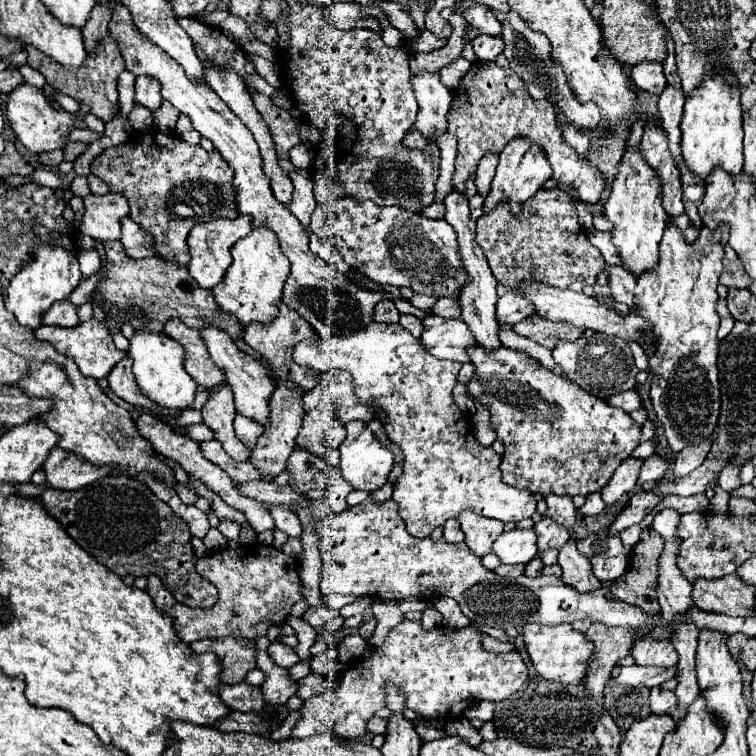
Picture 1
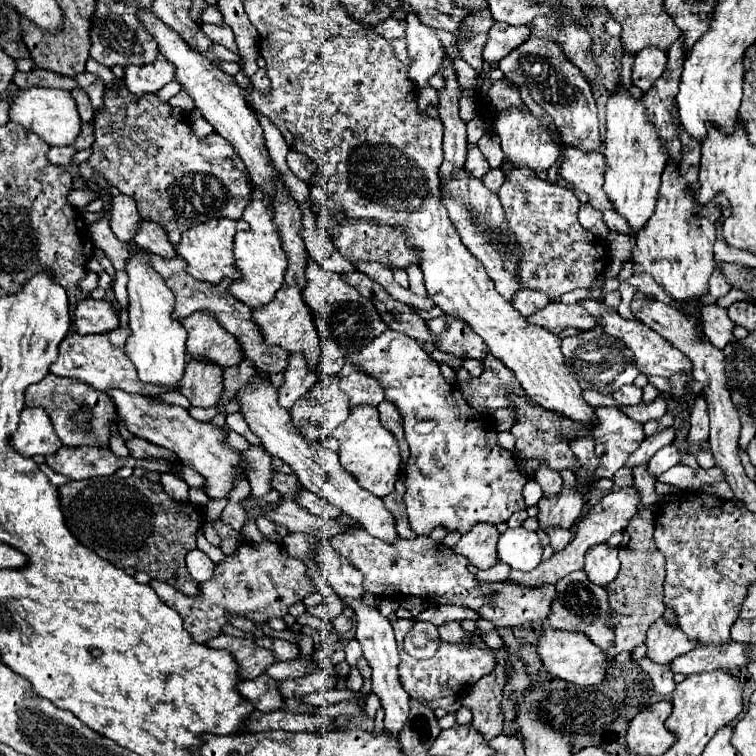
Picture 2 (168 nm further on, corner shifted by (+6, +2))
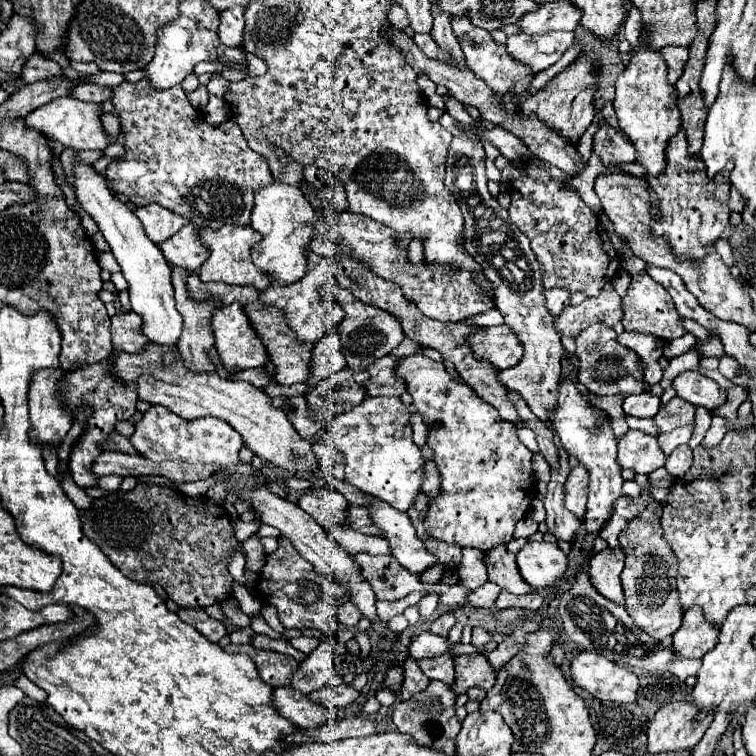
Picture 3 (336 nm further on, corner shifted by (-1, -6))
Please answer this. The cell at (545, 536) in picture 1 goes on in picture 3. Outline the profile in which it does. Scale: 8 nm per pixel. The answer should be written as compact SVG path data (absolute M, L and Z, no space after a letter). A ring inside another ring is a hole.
M576 466L566 480L564 504L580 520L586 514L586 490L588 490L588 472L586 468Z

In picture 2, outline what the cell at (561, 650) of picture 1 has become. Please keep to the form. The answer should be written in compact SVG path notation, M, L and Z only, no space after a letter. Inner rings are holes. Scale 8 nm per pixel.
M547 628L539 640L537 650L541 654L545 670L565 682L577 686L595 686L607 678L609 664L605 654L599 648L595 648L595 644L591 644L591 640L587 640L587 636L583 636L581 632L563 632L563 630Z

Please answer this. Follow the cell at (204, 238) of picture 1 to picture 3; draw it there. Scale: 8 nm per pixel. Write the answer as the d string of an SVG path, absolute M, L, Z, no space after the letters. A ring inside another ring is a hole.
M226 224L218 230L212 230L212 228L206 228L202 234L200 234L200 242L202 246L208 248L210 256L206 258L206 262L202 264L200 268L200 278L202 282L226 282L226 284L238 284L238 286L244 286L244 284L250 284L254 286L256 290L266 290L270 286L270 278L266 274L262 274L254 264L252 264L252 258L250 258L250 248L254 242L258 242L260 236L250 228L250 226L234 226L234 224Z

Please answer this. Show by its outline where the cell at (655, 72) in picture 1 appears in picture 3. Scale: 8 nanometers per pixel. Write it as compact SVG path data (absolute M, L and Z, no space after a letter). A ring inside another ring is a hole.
M666 46L660 50L666 68L668 68L668 82L674 84L680 76L682 76L682 68L684 62L688 60L688 48L680 48L680 46Z

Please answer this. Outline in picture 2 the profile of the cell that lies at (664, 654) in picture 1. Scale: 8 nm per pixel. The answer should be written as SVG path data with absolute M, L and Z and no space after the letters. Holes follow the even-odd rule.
M659 618L651 626L645 644L647 644L647 656L659 664L669 664L671 660L691 652L697 646L695 640L687 638L687 634L679 626L673 626L665 618Z

